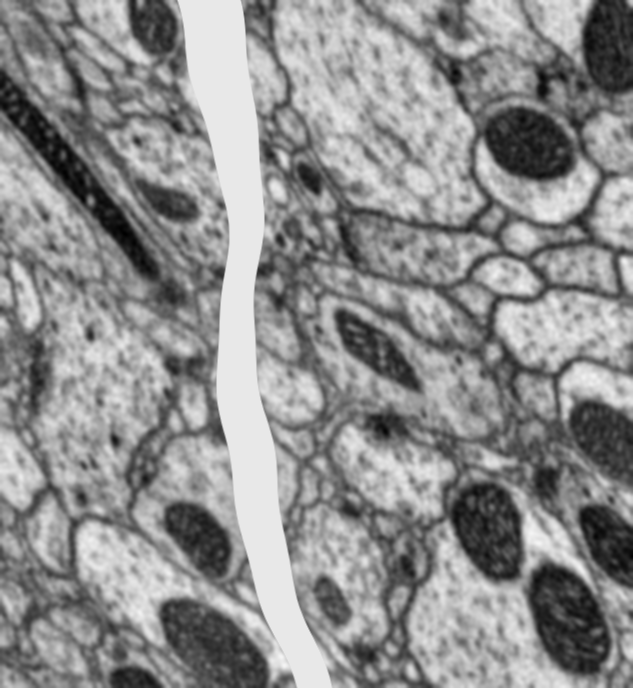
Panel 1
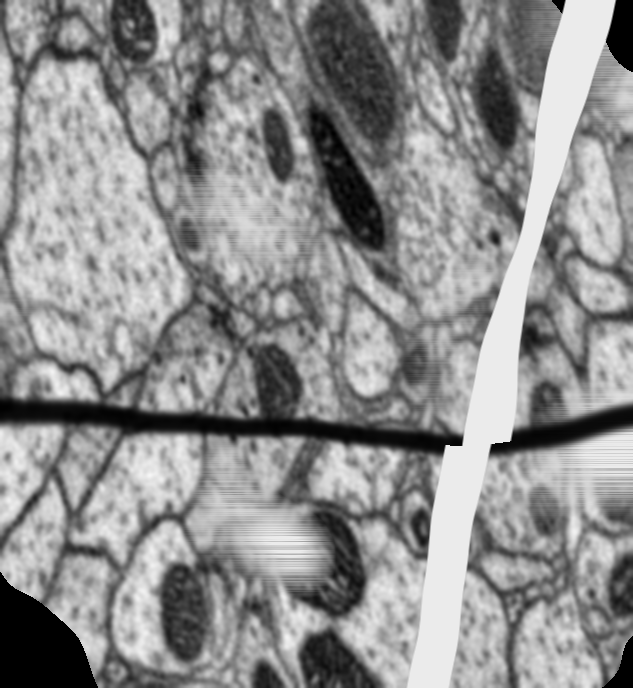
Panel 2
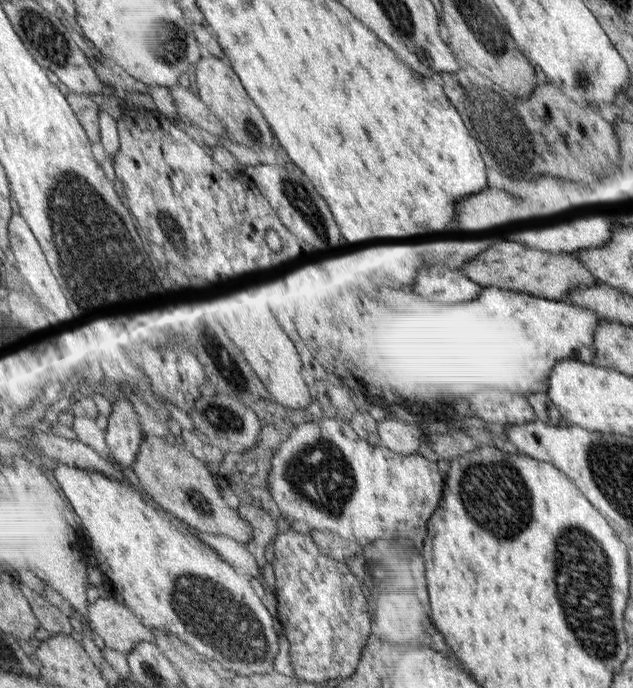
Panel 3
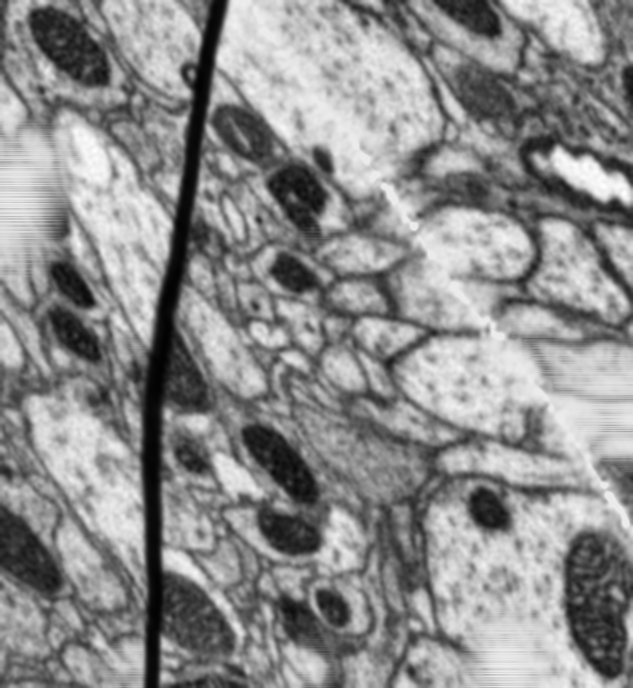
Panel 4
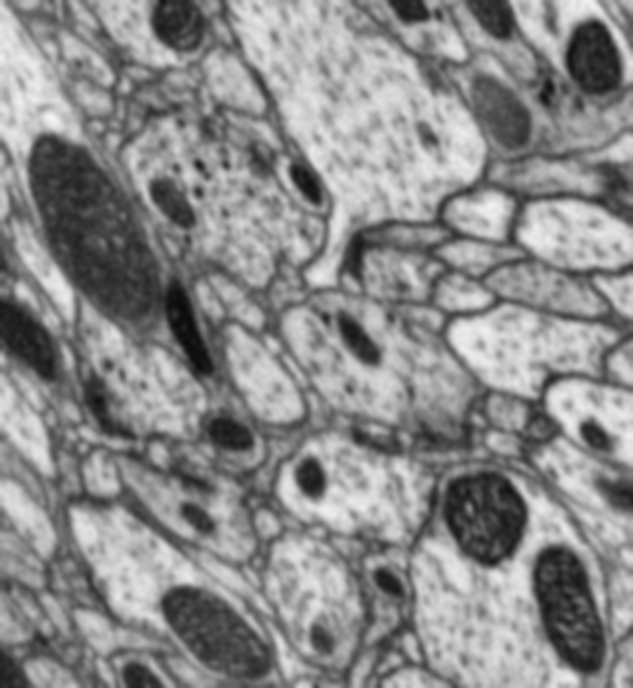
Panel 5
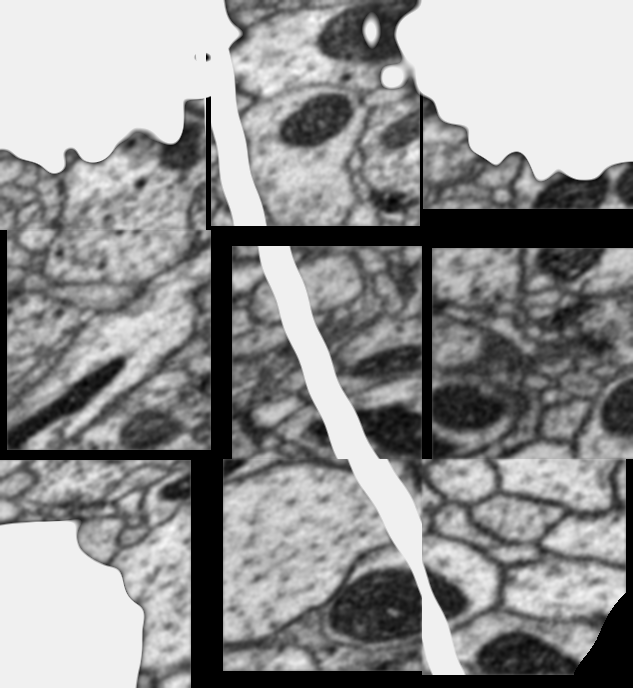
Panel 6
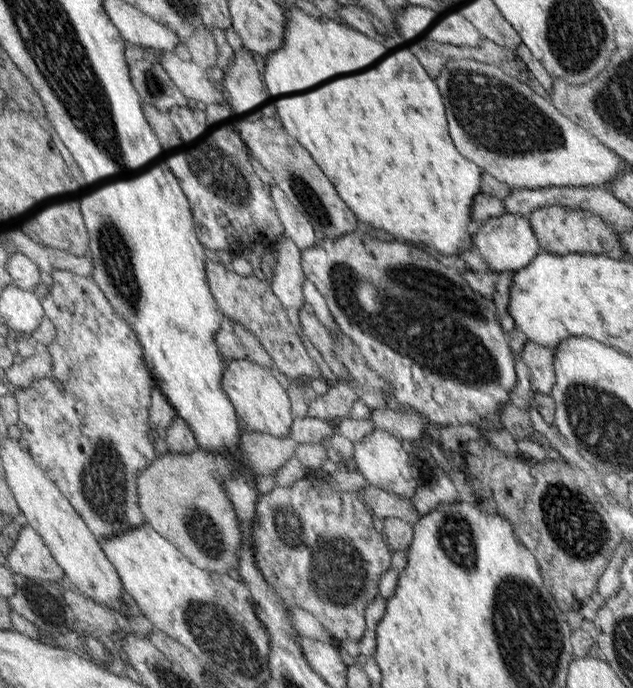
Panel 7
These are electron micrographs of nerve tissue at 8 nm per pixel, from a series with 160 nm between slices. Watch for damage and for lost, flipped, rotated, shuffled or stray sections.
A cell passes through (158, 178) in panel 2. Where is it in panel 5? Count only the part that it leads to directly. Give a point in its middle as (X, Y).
(258, 130)

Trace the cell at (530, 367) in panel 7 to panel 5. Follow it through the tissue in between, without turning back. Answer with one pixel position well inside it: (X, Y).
(506, 414)

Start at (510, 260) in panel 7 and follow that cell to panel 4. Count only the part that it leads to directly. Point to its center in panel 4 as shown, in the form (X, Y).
(385, 338)

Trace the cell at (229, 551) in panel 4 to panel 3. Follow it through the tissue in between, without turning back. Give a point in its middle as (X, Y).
(264, 528)

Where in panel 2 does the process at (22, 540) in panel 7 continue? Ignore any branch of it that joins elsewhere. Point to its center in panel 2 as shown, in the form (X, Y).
(595, 292)

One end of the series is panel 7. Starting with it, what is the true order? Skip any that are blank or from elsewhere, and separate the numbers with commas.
7, 6, 1, 2, 5, 3, 4

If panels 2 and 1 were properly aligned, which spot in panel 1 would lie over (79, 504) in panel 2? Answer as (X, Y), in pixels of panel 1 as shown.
(610, 305)

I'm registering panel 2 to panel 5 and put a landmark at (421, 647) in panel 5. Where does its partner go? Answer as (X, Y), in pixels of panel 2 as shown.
(490, 613)

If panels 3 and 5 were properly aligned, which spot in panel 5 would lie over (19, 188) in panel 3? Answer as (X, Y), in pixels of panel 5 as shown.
(25, 176)

